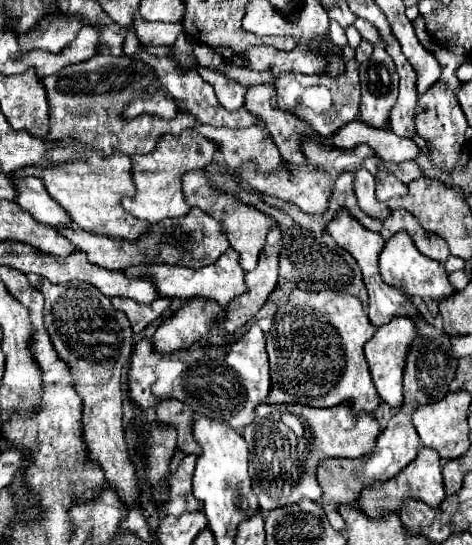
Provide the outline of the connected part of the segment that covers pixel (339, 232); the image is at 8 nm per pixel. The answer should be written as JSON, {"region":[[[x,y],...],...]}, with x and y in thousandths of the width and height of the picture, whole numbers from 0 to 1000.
{"region":[[[739,391],[714,394],[697,413],[693,413],[697,431],[714,442],[714,450],[731,453],[735,464],[761,483],[769,516],[782,538],[782,571],[786,571],[786,545],[790,545],[790,523],[816,523],[816,516],[803,505],[799,475],[803,464],[816,450],[811,435],[803,428],[782,428],[782,420],[765,417]]]}

